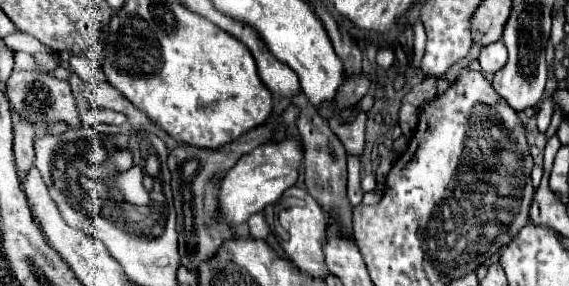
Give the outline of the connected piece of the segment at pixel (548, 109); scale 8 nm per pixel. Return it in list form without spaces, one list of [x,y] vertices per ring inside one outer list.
[[[547,98],[537,108],[537,126],[539,126],[539,132],[547,132],[549,122],[551,122],[551,114],[553,114],[553,102]]]

